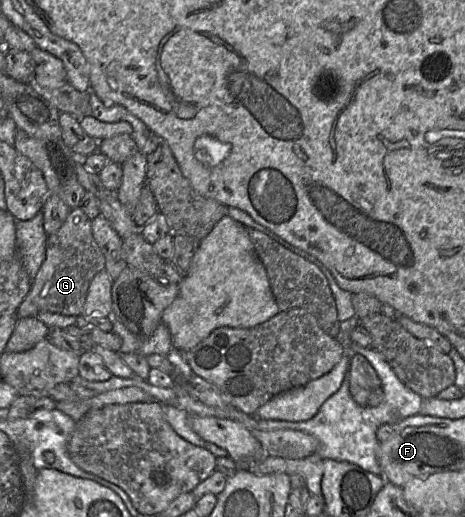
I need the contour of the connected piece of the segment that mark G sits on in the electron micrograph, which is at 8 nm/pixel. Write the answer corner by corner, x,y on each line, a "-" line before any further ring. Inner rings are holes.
80,207
72,209
60,229
47,237
45,259
32,281
29,293
17,309
18,318
36,317
41,312
66,316
81,315
90,282
99,271
105,269
104,267
105,257
92,235
92,221

